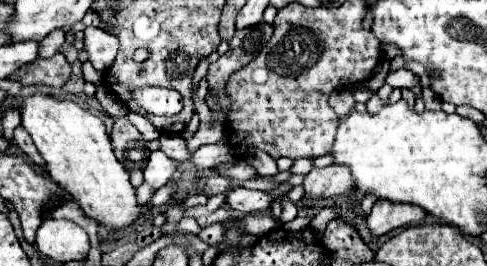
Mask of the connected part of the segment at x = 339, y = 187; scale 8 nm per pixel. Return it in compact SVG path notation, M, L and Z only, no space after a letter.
M327 166L327 168L313 168L305 176L305 196L307 198L331 198L341 194L353 194L353 176L349 176L349 168L341 166Z

